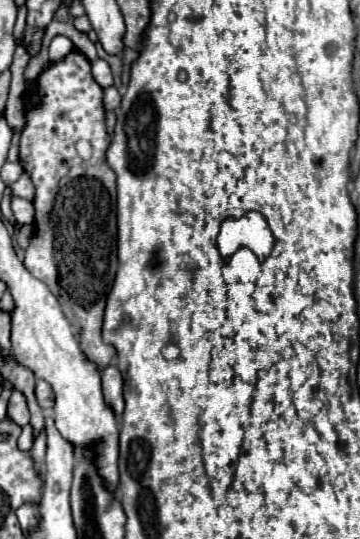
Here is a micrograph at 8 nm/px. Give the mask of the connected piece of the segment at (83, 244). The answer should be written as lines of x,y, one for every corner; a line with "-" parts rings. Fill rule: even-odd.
73,50
63,62
49,64
37,78
37,92
41,104
27,110
27,126
21,132
21,166
29,172
37,194
35,194
35,234
29,248
25,250
25,268
41,278
49,290
59,300
63,314
71,326
79,332
81,352
89,362
99,370
107,368
115,356
113,346
107,346
101,340
101,324
107,294
113,286
117,272
117,224
115,224
115,174
105,160
105,152
111,144
111,136
105,128
105,108
103,108
103,90
91,76
89,60
-
79,140
89,140
93,154
89,160
83,160
77,154
75,144

